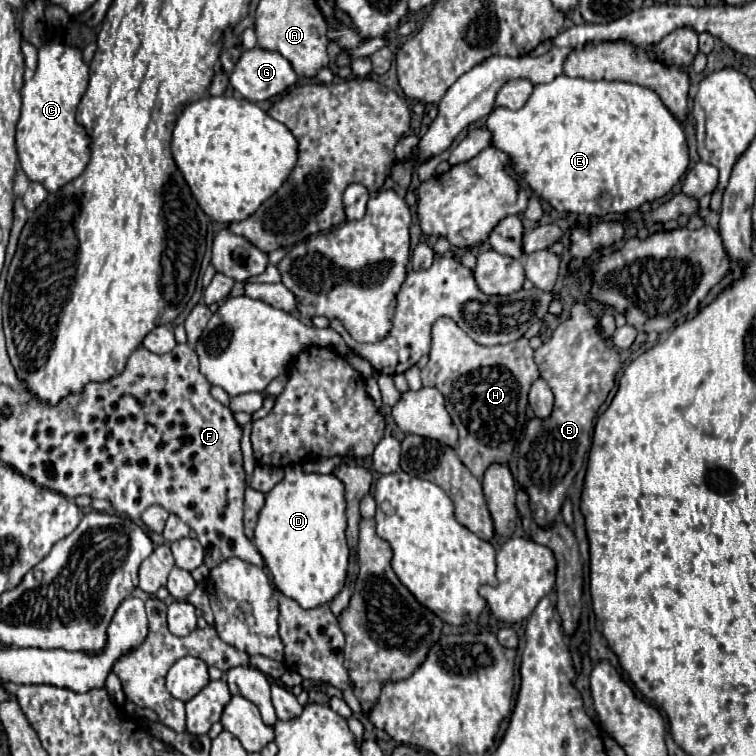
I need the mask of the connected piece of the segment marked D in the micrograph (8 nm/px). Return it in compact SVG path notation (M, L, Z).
M299 464L285 470L285 478L267 492L265 506L259 514L253 544L265 558L271 572L273 586L285 596L297 600L303 608L315 608L319 604L329 604L335 594L343 588L347 580L349 566L349 546L345 538L345 486L335 474L315 474L305 472Z

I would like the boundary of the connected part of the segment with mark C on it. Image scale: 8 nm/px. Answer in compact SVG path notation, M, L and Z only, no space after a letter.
M49 40L39 48L39 64L31 80L23 84L21 118L17 122L19 164L33 182L41 182L49 192L59 190L83 172L89 162L91 138L83 126L77 126L77 104L87 90L89 66L79 48L59 40Z

